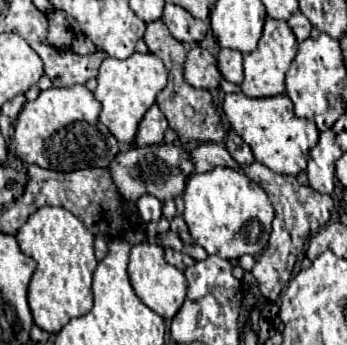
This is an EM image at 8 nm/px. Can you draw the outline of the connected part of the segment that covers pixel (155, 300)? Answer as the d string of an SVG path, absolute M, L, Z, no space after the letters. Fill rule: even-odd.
M150 243L132 245L130 261L128 261L128 275L130 275L130 281L132 281L136 295L142 299L144 305L148 305L152 311L156 311L166 321L170 321L178 313L178 309L184 303L188 285L186 285L184 273L178 271L174 265L168 265L164 261L164 249L162 247L150 245Z

